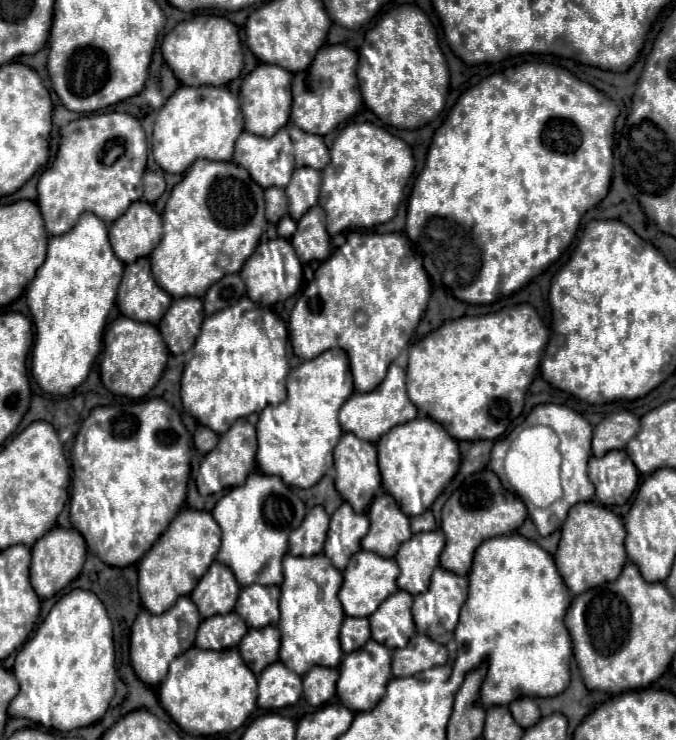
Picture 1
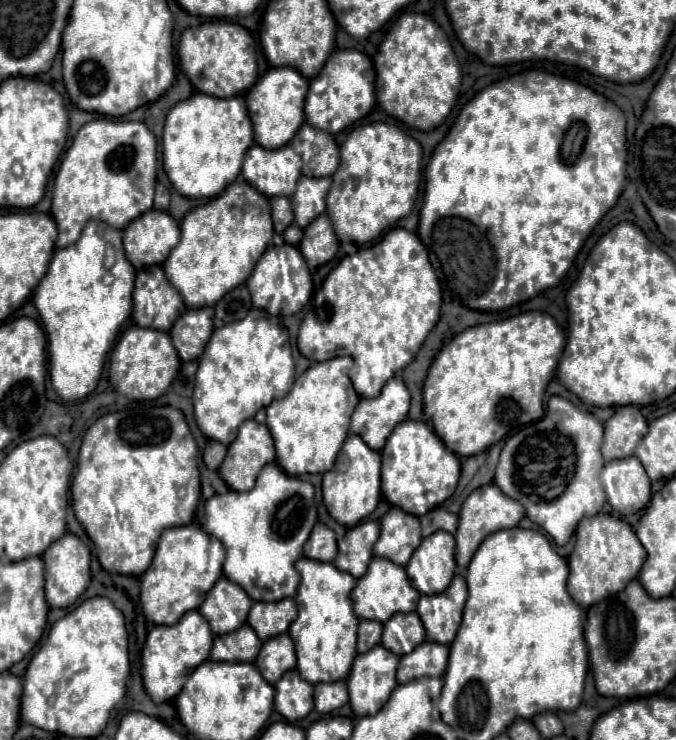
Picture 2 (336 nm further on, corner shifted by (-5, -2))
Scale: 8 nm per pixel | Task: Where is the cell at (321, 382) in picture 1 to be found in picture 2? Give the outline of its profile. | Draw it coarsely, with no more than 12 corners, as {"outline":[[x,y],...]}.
{"outline":[[352,358],[312,364],[268,406],[290,474],[334,466],[360,396]]}

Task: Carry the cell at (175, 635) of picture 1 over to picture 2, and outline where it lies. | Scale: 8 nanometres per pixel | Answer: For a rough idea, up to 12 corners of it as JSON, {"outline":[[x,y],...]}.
{"outline":[[200,612],[154,626],[142,682],[156,704],[208,660],[212,632]]}

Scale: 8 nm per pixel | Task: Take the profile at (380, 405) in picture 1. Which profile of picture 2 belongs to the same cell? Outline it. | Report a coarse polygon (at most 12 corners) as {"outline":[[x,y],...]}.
{"outline":[[400,376],[362,398],[350,432],[382,450],[406,420],[410,392]]}

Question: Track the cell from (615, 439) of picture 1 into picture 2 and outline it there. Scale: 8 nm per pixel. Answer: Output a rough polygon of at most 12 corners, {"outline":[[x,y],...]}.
{"outline":[[622,406],[606,422],[604,460],[630,456],[644,434],[638,406]]}

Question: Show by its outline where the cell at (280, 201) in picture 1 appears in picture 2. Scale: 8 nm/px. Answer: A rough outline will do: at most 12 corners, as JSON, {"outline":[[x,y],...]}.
{"outline":[[270,198],[278,234],[294,222],[290,198]]}

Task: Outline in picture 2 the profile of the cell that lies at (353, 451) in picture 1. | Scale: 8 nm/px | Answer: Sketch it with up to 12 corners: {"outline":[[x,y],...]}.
{"outline":[[350,434],[322,478],[324,506],[356,526],[380,502],[380,454]]}

